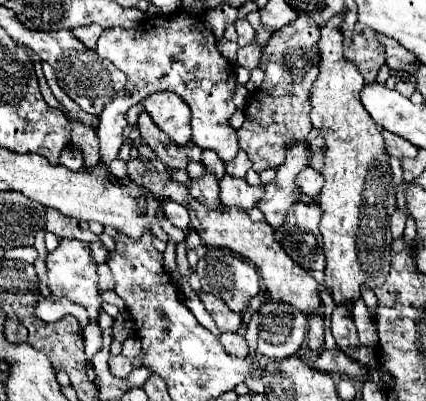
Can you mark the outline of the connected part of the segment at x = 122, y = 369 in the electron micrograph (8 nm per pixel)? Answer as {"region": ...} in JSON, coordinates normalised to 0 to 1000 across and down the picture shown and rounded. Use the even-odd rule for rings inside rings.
{"region":[[[261,888],[256,893],[256,923],[270,943],[293,943],[312,918],[326,918],[326,888],[317,898],[298,898],[293,888]]]}

